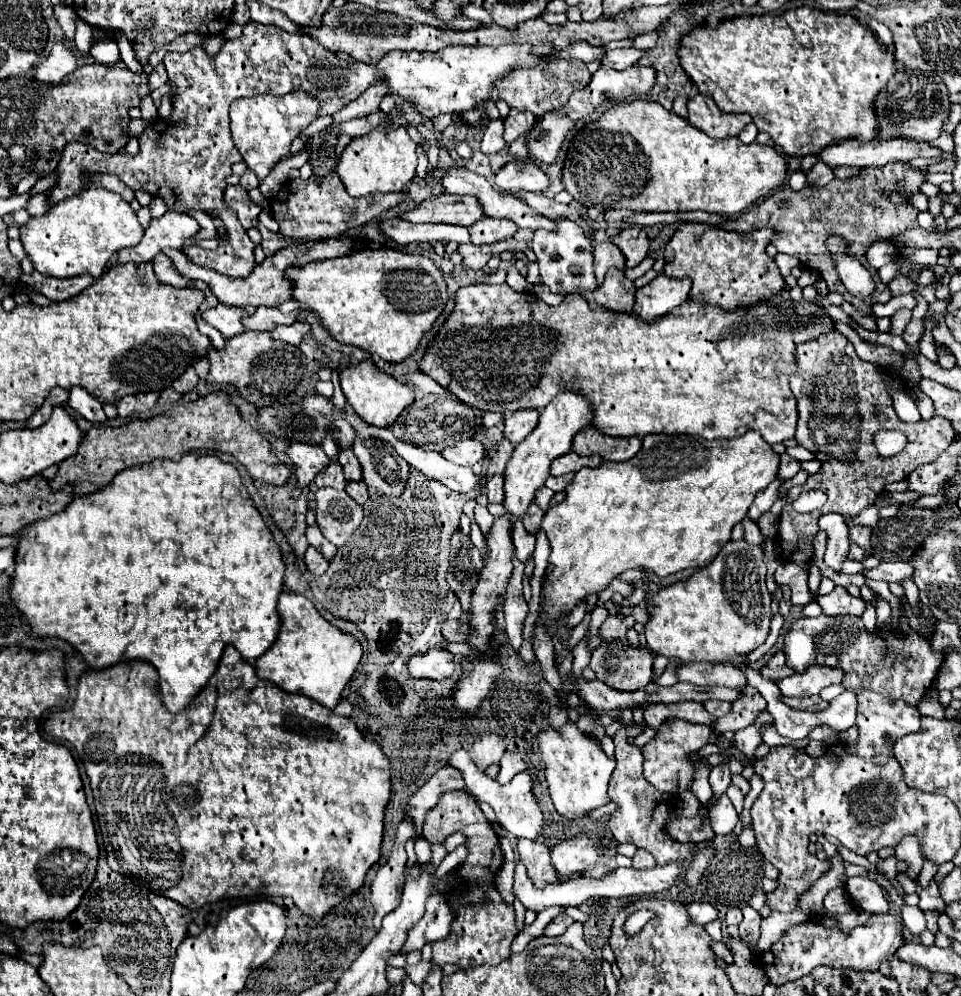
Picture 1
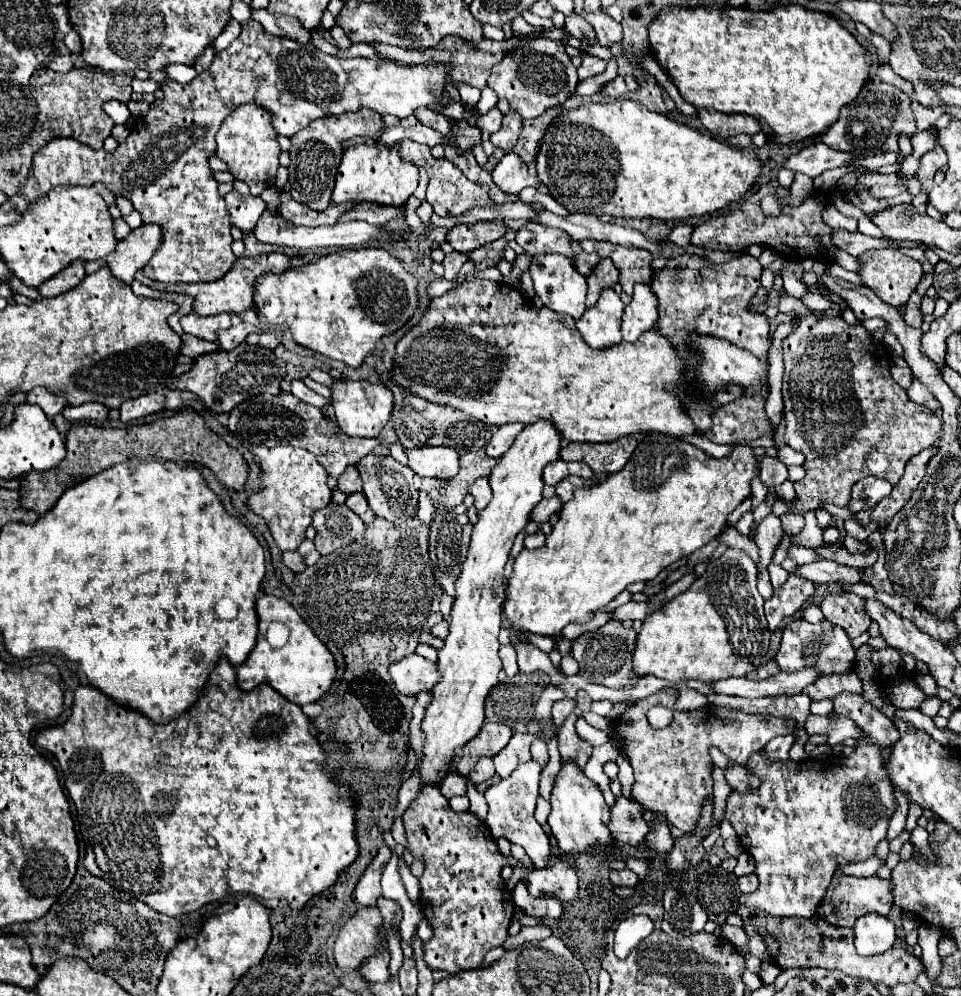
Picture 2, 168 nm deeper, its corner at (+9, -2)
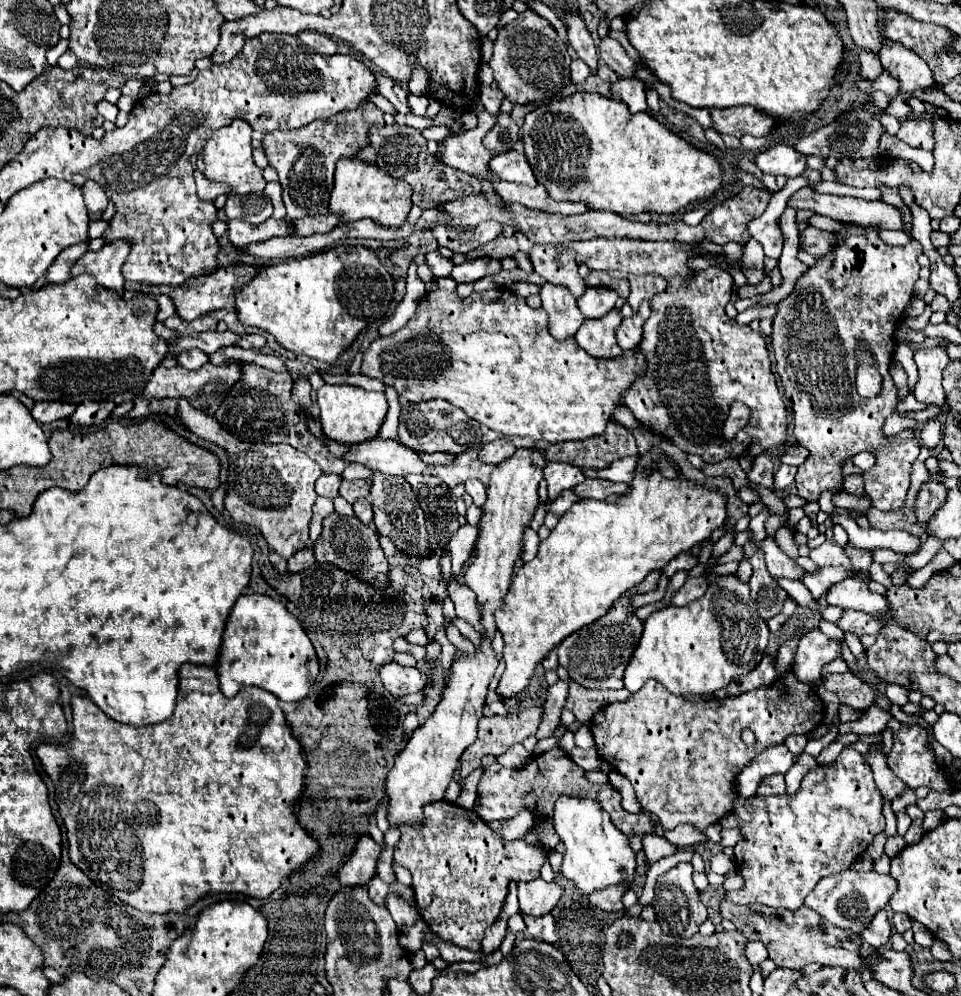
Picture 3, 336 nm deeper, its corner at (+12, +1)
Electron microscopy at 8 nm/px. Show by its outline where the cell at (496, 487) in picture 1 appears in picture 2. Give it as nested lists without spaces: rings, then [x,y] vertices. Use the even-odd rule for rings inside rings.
[[[479,477],[471,487],[469,493],[475,497],[475,507],[481,511],[487,507],[489,499],[491,499],[491,489],[489,489],[489,479],[487,477]]]

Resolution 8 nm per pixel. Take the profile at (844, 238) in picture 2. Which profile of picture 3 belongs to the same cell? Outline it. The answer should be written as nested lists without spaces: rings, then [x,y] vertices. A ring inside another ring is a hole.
[[[812,226],[800,232],[800,250],[812,256],[824,256],[826,252],[830,252],[830,248],[834,248],[834,244],[834,232],[824,232]]]

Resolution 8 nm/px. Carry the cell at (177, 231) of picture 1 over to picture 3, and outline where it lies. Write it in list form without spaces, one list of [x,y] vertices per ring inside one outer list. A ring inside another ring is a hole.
[[[126,240],[106,244],[98,252],[88,250],[86,256],[82,256],[78,264],[74,264],[72,276],[92,274],[100,286],[114,290],[118,296],[122,296],[124,294],[122,264],[126,262],[128,250],[130,250],[130,244],[126,244]]]

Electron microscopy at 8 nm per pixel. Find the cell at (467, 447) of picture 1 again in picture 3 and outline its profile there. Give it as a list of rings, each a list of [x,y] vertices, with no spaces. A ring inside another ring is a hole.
[[[374,438],[370,442],[352,446],[350,452],[344,456],[344,462],[358,462],[370,468],[372,472],[394,476],[404,476],[410,472],[422,474],[426,470],[426,464],[420,460],[418,452],[396,440],[384,438]]]

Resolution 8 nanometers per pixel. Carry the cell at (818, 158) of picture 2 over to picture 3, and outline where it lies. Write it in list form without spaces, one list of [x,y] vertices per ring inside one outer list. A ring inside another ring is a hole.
[[[778,144],[756,154],[754,164],[764,174],[772,174],[772,176],[782,174],[786,178],[796,178],[806,168],[806,156],[798,156],[798,152],[794,152],[792,146]]]

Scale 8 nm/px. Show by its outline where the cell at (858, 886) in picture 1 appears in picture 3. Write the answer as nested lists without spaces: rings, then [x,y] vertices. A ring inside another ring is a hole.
[[[846,870],[840,872],[838,876],[826,876],[826,880],[820,880],[814,892],[810,892],[810,896],[806,898],[806,906],[818,912],[830,924],[852,930],[860,936],[860,932],[870,924],[874,914],[890,902],[894,892],[896,892],[896,880],[888,874]]]

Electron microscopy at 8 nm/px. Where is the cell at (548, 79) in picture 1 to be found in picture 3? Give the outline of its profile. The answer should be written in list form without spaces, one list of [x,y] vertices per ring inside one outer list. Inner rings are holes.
[[[526,10],[520,18],[498,32],[490,66],[498,88],[512,104],[546,102],[548,98],[560,96],[560,92],[570,84],[570,56],[566,44],[552,24],[534,10]]]

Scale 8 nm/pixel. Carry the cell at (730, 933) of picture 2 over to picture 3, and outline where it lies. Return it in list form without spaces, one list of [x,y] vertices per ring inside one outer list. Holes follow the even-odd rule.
[[[750,940],[750,944],[746,946],[746,956],[748,956],[750,964],[752,964],[754,968],[758,968],[760,962],[768,958],[768,952],[766,952],[766,946],[764,946],[762,942],[754,942],[754,940]]]

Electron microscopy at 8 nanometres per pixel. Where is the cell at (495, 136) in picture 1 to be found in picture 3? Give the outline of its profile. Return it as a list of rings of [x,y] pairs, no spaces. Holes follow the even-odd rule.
[[[482,86],[480,88],[480,98],[486,110],[490,110],[492,114],[498,114],[500,110],[500,102],[504,100],[504,94],[498,88],[490,88],[490,86]]]

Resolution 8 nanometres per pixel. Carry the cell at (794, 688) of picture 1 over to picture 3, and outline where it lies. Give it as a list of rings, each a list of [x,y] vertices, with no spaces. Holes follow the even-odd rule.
[[[852,672],[828,674],[824,678],[824,686],[828,692],[834,692],[840,698],[840,702],[844,702],[856,710],[870,708],[878,698],[878,690],[872,684],[864,682],[862,678],[854,676]]]

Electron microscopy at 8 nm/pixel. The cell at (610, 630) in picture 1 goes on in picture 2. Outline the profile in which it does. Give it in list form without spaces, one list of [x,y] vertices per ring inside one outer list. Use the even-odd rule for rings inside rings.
[[[629,601],[625,605],[621,605],[615,613],[613,613],[613,621],[625,621],[625,619],[639,619],[639,621],[645,621],[647,615],[651,615],[655,609],[659,609],[661,605],[651,605],[651,603],[635,603],[635,601]]]

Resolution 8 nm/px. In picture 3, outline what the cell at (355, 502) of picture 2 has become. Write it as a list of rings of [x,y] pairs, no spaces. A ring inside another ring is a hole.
[[[358,500],[358,502],[354,504],[354,512],[356,512],[356,516],[358,516],[364,524],[370,524],[370,522],[372,522],[372,506],[370,506],[368,500]]]

